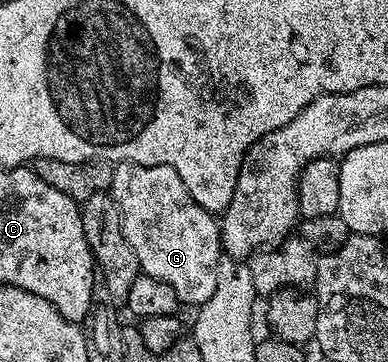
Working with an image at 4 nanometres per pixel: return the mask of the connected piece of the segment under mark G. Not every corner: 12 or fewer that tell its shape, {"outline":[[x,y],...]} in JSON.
{"outline":[[168,165],[109,194],[142,274],[179,304],[216,293],[220,223]]}

